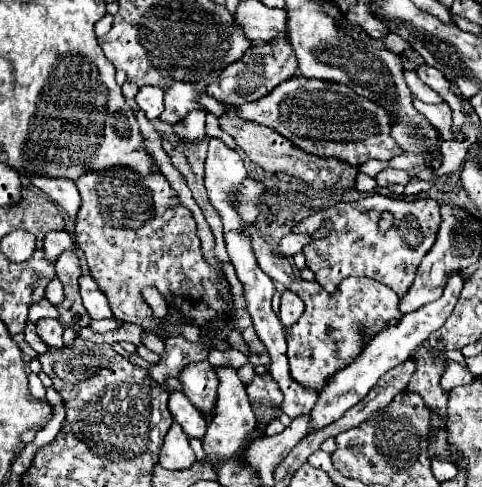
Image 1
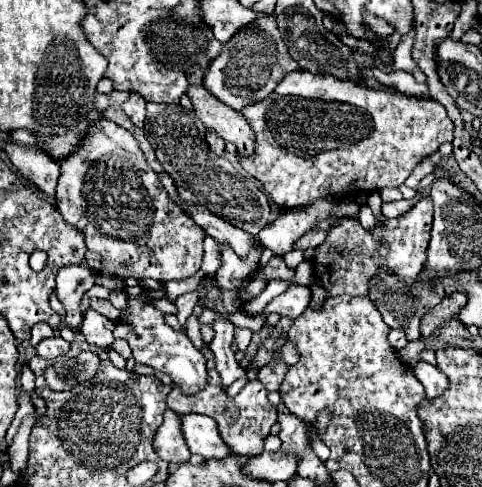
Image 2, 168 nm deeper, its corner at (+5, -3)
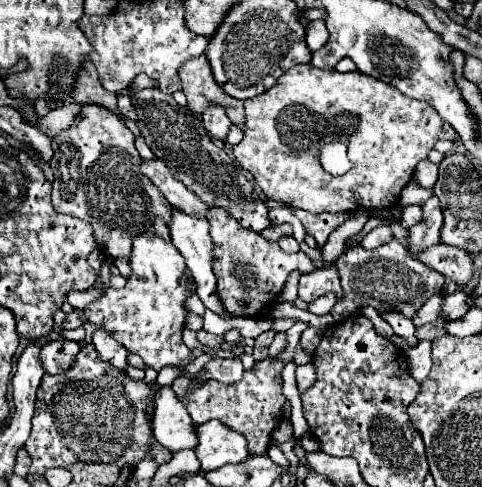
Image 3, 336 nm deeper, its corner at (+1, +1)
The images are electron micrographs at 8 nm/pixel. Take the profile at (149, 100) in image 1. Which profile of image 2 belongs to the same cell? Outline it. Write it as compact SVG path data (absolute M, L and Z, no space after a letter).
M132 93L132 95L130 95L130 99L122 105L122 111L130 117L130 121L132 121L136 127L142 127L142 125L144 125L146 101L144 101L138 93Z

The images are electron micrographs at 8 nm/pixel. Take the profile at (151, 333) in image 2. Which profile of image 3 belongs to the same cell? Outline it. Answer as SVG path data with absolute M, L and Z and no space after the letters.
M156 219L152 229L146 233L138 235L136 241L132 241L132 277L128 279L124 289L106 289L100 299L92 301L84 309L84 317L94 323L96 327L108 329L120 343L126 345L130 353L136 353L142 357L142 361L156 371L160 371L166 365L180 365L186 359L192 359L192 351L184 345L182 341L182 331L184 331L184 299L190 289L194 289L194 283L188 283L186 277L186 263L180 251L172 245L170 241L170 231L164 221Z

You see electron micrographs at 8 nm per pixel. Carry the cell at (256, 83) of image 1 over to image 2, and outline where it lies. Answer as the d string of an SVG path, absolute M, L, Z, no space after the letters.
M260 13L256 21L252 21L252 25L246 25L244 29L240 29L240 33L236 33L236 37L232 37L232 41L224 43L224 53L220 53L216 61L212 61L208 73L204 73L202 83L222 103L240 111L250 103L266 99L274 91L274 87L298 67L300 65L290 57L288 47L280 37L276 19Z

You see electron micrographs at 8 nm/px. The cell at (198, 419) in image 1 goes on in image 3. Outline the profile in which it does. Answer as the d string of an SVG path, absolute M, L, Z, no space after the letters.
M208 421L196 427L198 447L196 457L202 463L202 471L212 471L228 463L240 463L248 457L246 441L240 433L232 433L220 421Z

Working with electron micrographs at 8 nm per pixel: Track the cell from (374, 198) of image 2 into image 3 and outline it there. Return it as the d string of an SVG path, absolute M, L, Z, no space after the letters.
M392 237L388 243L366 251L362 247L352 247L346 249L340 259L336 261L338 271L340 271L340 279L342 279L342 289L344 289L344 301L352 307L356 305L370 305L374 309L380 311L380 297L402 297L408 301L396 301L396 303L388 303L382 305L384 311L398 311L404 317L412 319L412 315L416 315L416 311L428 301L428 297L442 293L444 287L444 275L436 273L434 269L430 269L428 265L420 265L420 261L410 259L404 253L402 243Z

